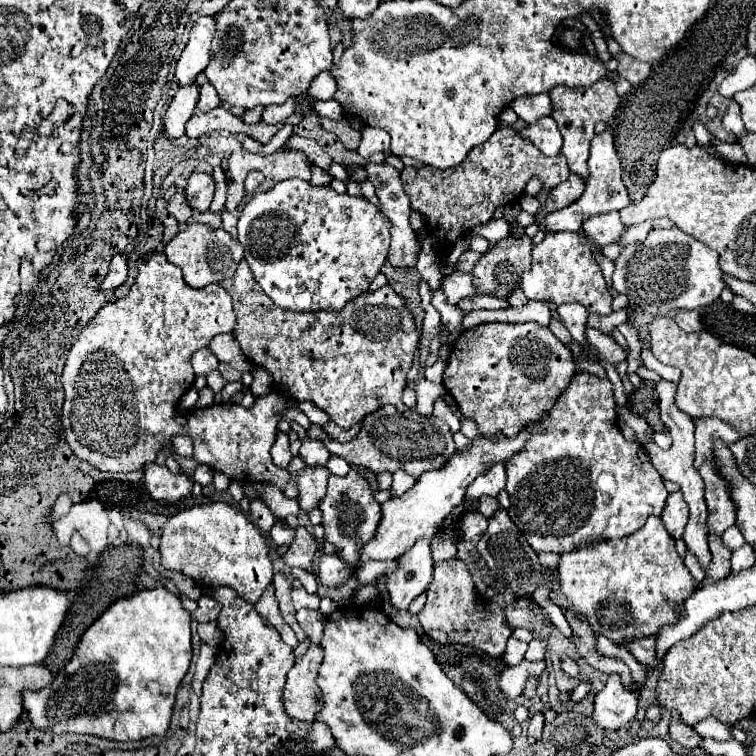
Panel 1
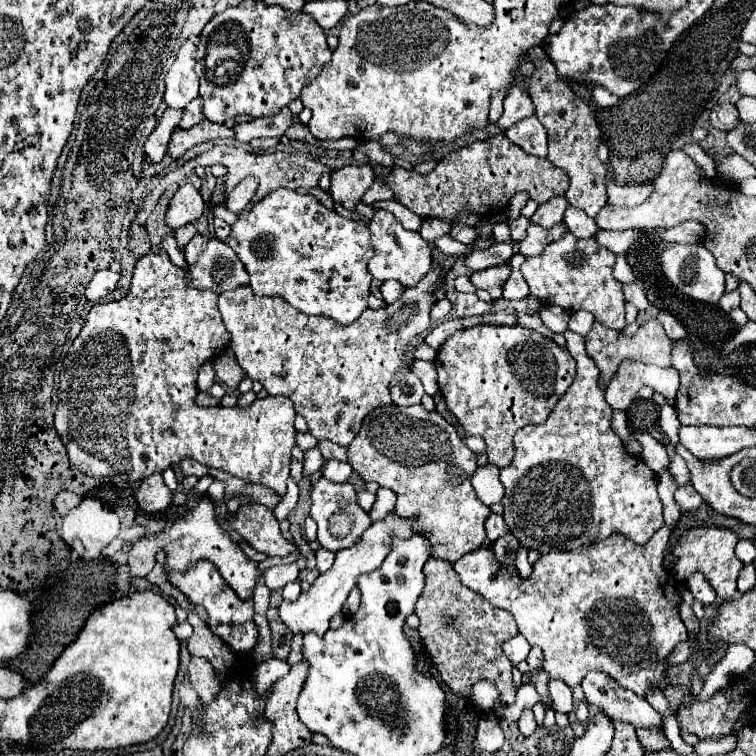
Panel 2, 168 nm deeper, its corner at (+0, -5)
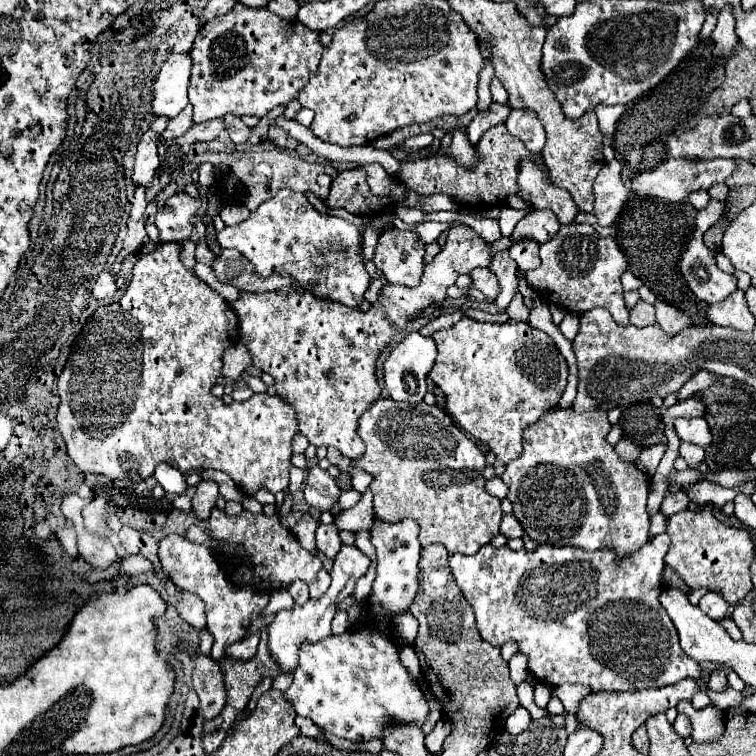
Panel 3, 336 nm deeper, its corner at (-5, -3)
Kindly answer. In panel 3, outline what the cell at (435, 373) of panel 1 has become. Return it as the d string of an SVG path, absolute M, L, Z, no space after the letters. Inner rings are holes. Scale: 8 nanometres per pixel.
M410 333L400 345L394 347L384 363L384 383L390 399L420 403L426 395L426 373L432 369L436 357L436 345L432 337L422 337L420 333Z

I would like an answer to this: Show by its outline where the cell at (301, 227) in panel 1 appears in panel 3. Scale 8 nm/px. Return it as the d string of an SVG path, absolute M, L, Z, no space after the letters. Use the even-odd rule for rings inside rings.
M282 189L264 201L246 221L226 227L216 239L220 247L238 249L256 267L260 277L274 273L294 277L300 285L314 285L310 289L314 297L330 299L350 309L358 309L370 285L360 229L350 221L316 211L302 193L290 189Z

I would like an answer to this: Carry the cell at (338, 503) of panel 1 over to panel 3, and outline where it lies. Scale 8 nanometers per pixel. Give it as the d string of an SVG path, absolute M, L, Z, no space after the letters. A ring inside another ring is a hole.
M312 467L304 483L304 497L312 509L318 509L320 513L324 511L332 513L332 507L334 503L338 503L340 497L338 481L330 477L328 471L322 471L320 467Z

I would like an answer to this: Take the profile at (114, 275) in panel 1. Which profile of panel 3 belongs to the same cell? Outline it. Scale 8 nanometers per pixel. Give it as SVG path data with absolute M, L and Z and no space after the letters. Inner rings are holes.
M104 269L98 275L98 279L96 279L94 287L92 287L92 297L94 299L108 299L114 293L116 293L116 279L114 279L114 275L108 269Z

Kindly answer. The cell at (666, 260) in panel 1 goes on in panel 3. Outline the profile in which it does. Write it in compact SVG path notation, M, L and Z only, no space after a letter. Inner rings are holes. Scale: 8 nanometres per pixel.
M700 231L692 235L686 251L682 253L680 271L688 281L688 287L692 289L692 293L698 299L706 301L708 305L720 303L730 293L736 291L736 277L716 267L714 251L704 245Z

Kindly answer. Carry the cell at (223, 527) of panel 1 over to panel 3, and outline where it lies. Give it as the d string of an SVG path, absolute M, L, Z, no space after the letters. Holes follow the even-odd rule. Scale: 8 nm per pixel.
M200 481L192 499L194 505L194 513L198 515L198 519L209 518L212 509L216 507L216 499L218 499L218 485L214 481Z

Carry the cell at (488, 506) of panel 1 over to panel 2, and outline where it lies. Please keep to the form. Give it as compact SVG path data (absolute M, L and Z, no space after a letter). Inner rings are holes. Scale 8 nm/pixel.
M491 513L489 519L487 519L487 523L485 523L485 531L487 531L487 537L489 537L491 541L497 541L497 539L499 539L501 535L505 535L509 529L507 529L507 525L505 525L505 521L503 521L501 515Z

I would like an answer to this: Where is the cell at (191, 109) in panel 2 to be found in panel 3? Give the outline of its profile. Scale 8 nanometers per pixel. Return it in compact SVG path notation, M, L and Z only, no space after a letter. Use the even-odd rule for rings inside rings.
M188 105L182 113L178 113L178 117L170 119L168 127L162 131L162 137L164 139L176 139L176 137L184 135L192 125L194 125L194 121L190 117L190 105Z

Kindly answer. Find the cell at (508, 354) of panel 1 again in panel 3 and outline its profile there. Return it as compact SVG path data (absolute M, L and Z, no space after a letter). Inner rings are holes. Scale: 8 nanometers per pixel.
M462 317L454 327L434 333L434 341L438 347L438 357L430 377L446 395L448 413L464 431L490 447L490 451L496 455L496 475L502 475L506 465L522 453L522 431L558 405L568 377L566 359L560 355L558 347L546 333L520 321L498 325Z

